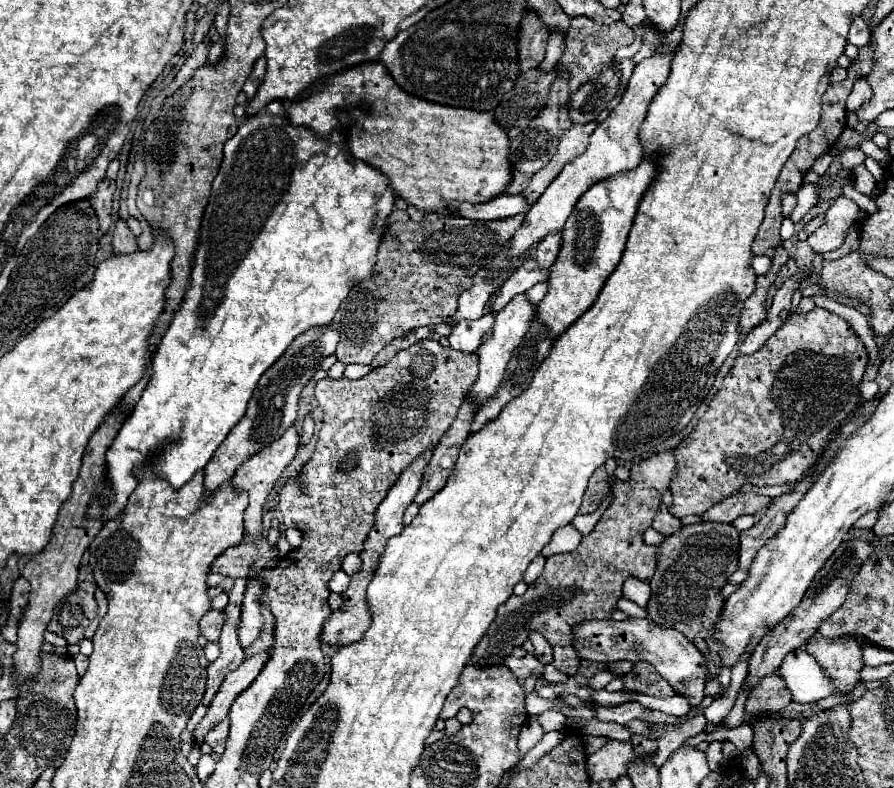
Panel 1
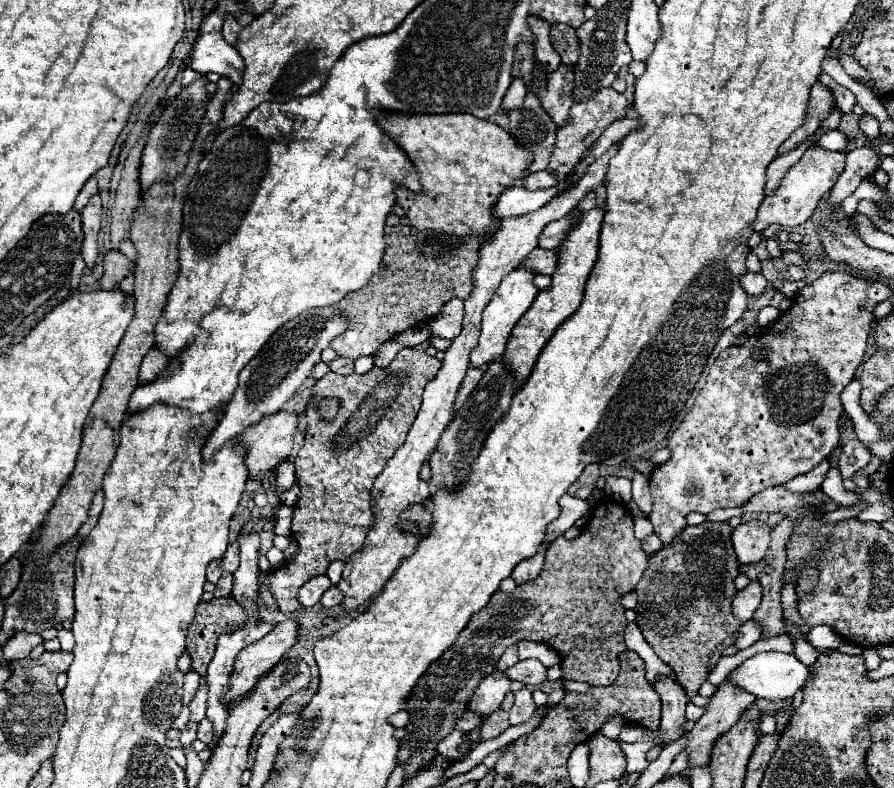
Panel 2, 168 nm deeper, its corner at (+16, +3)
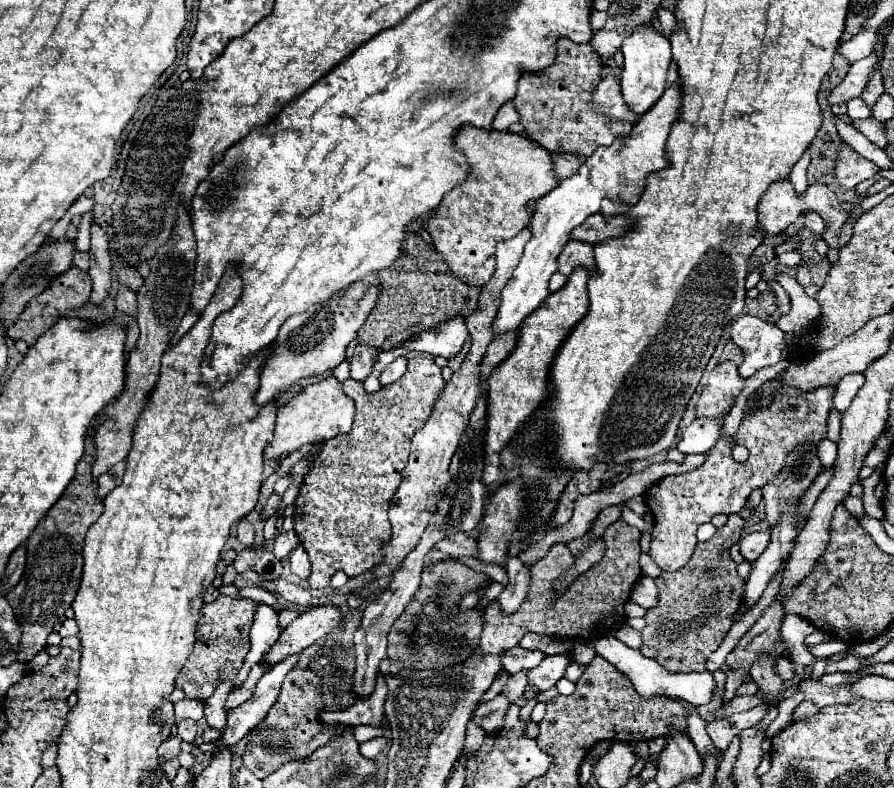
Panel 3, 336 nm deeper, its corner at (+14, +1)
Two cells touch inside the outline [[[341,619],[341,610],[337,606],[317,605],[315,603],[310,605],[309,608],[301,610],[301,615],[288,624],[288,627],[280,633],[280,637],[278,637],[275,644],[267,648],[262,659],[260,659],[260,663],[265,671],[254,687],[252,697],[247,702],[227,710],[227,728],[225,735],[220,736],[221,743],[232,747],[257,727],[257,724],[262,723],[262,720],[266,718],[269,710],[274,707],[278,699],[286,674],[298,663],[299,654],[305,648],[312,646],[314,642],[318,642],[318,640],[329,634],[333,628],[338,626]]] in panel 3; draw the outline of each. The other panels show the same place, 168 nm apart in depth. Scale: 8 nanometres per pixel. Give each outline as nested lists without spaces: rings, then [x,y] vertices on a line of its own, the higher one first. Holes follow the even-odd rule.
[[[315,603],[301,610],[301,615],[288,624],[273,646],[267,648],[260,659],[261,665],[265,671],[269,671],[288,656],[299,655],[305,648],[329,634],[341,619],[341,610],[337,606]]]
[[[293,654],[269,671],[264,671],[254,687],[252,697],[227,710],[227,728],[225,735],[220,736],[221,743],[232,747],[257,727],[257,724],[262,723],[278,699],[286,674],[295,667],[298,660],[299,655]]]

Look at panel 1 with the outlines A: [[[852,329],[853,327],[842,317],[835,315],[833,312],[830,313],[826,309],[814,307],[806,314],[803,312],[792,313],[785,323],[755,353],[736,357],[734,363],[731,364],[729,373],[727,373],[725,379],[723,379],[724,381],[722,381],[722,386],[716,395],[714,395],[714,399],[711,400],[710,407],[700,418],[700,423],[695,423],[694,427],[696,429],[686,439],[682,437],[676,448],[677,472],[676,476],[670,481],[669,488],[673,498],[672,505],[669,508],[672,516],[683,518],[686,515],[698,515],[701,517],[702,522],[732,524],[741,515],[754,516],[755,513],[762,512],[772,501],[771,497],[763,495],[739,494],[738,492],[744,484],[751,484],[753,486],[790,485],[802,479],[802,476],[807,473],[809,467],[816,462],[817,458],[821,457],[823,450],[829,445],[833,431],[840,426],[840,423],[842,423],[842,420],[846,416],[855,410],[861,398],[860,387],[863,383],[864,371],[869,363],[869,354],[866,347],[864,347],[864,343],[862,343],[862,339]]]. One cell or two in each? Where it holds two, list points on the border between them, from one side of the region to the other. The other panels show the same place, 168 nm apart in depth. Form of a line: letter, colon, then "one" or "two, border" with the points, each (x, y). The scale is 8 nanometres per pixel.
A: two, border (737, 493), (725, 496), (698, 515)

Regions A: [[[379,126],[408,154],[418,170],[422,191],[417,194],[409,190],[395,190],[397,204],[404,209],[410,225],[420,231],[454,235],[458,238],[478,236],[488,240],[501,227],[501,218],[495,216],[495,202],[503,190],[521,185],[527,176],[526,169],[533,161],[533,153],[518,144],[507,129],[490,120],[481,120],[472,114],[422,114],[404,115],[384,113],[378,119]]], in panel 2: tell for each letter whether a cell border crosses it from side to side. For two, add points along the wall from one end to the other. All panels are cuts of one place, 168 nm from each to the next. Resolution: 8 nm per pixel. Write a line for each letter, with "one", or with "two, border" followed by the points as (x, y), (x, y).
A: one

